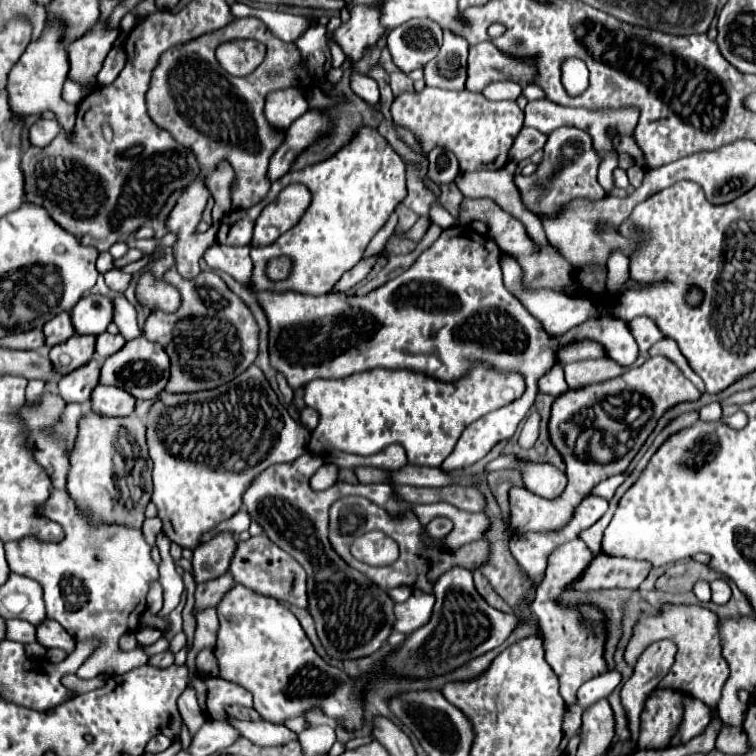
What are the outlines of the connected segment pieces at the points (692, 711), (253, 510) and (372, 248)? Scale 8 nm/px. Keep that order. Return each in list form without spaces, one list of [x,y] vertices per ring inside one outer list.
[[[686,695],[682,705],[684,705],[684,717],[682,717],[682,723],[676,731],[676,735],[670,741],[672,747],[688,743],[692,737],[700,735],[704,731],[704,727],[708,727],[708,723],[710,723],[710,707],[704,705],[702,701]]]
[[[300,455],[296,461],[292,463],[276,463],[272,467],[268,467],[266,471],[262,471],[248,487],[248,491],[244,493],[244,507],[250,515],[252,521],[256,521],[264,533],[278,543],[278,547],[282,547],[284,551],[288,551],[304,569],[308,575],[308,613],[312,615],[314,623],[316,623],[316,633],[326,649],[326,653],[332,659],[338,661],[346,661],[346,659],[360,659],[360,657],[368,657],[372,655],[378,647],[382,647],[392,631],[392,623],[394,623],[394,615],[392,615],[392,607],[394,601],[386,595],[386,591],[380,591],[380,587],[376,587],[374,583],[370,583],[370,579],[366,579],[364,575],[360,575],[360,571],[348,567],[330,547],[328,543],[328,509],[342,497],[348,495],[360,495],[360,497],[368,497],[372,503],[380,505],[380,507],[388,507],[390,513],[398,513],[404,511],[404,503],[396,501],[392,495],[392,487],[388,483],[372,483],[372,485],[362,485],[362,483],[334,483],[332,489],[326,491],[312,491],[308,481],[310,475],[320,467],[320,457],[316,455]]]
[[[392,213],[390,215],[390,219],[388,219],[388,223],[372,237],[372,243],[368,243],[368,247],[366,247],[366,253],[364,253],[364,257],[368,257],[368,255],[374,255],[376,251],[382,251],[382,249],[386,249],[386,245],[388,245],[388,241],[390,241],[390,237],[394,235],[394,227],[396,227],[396,213]]]

